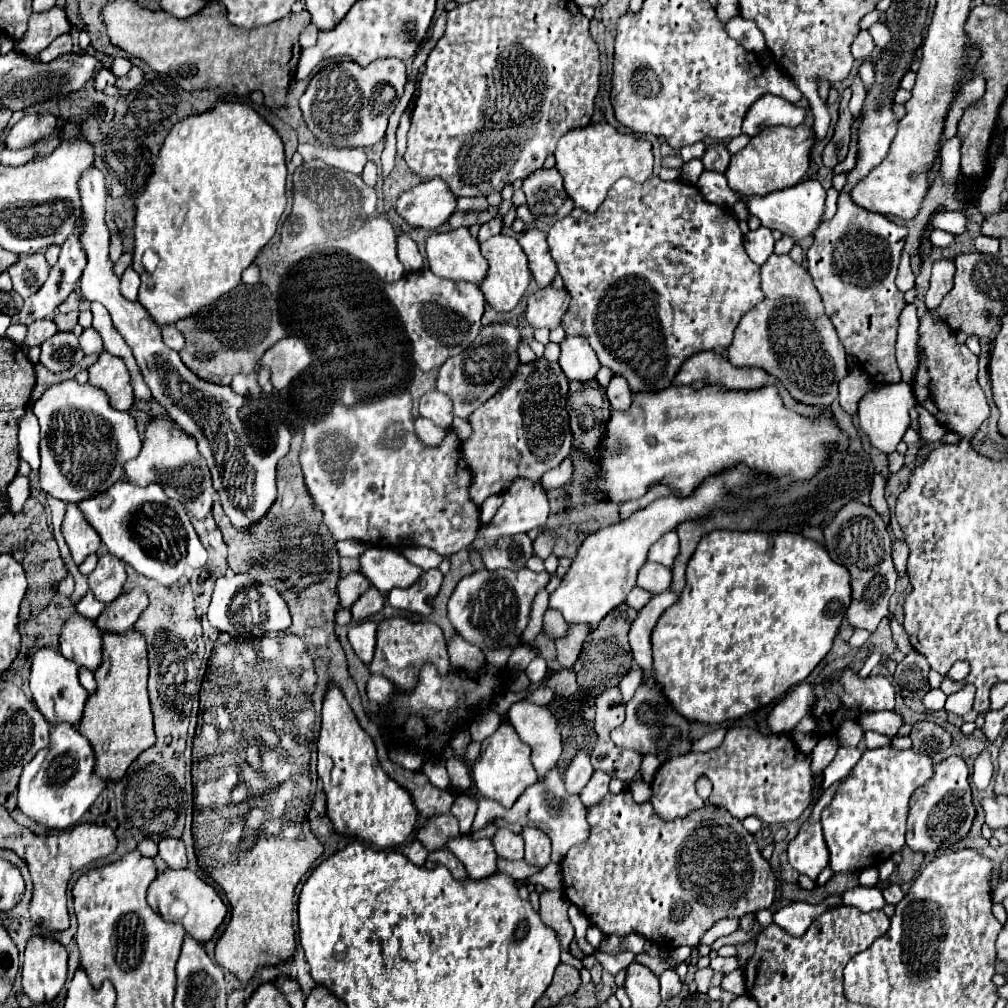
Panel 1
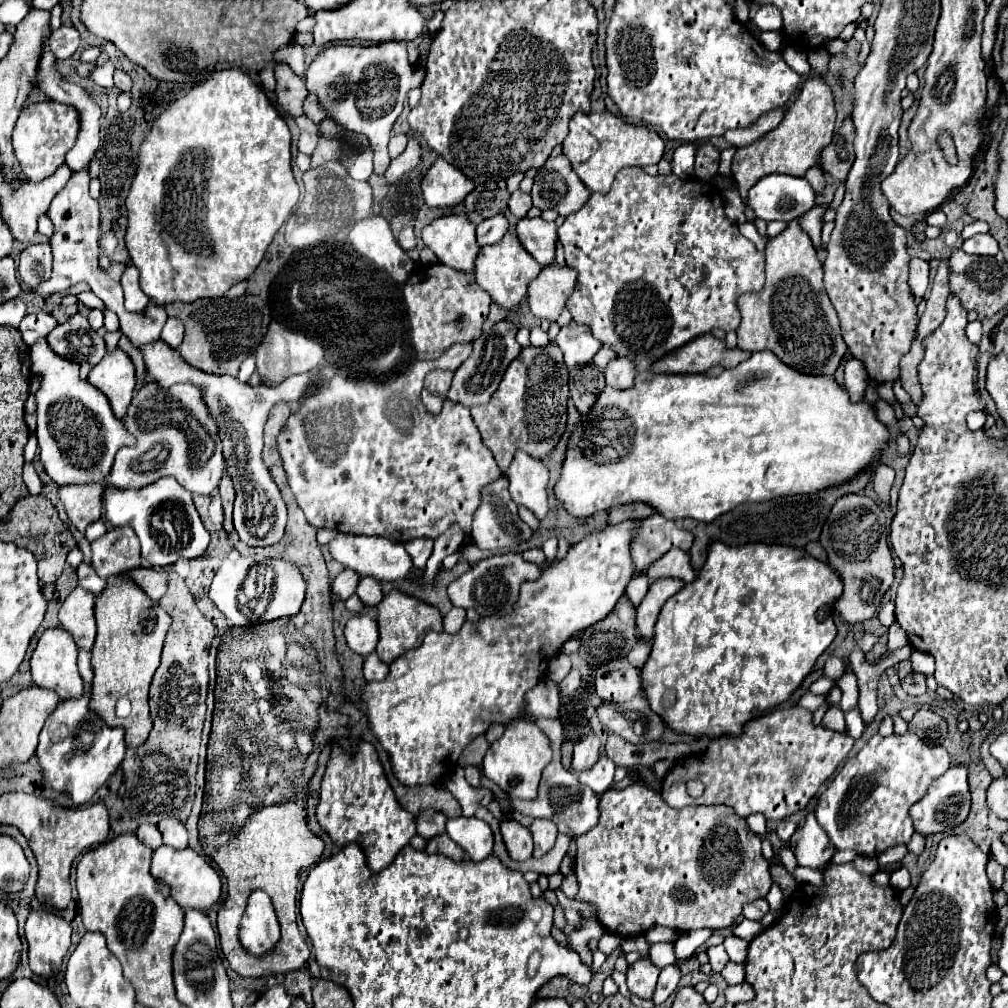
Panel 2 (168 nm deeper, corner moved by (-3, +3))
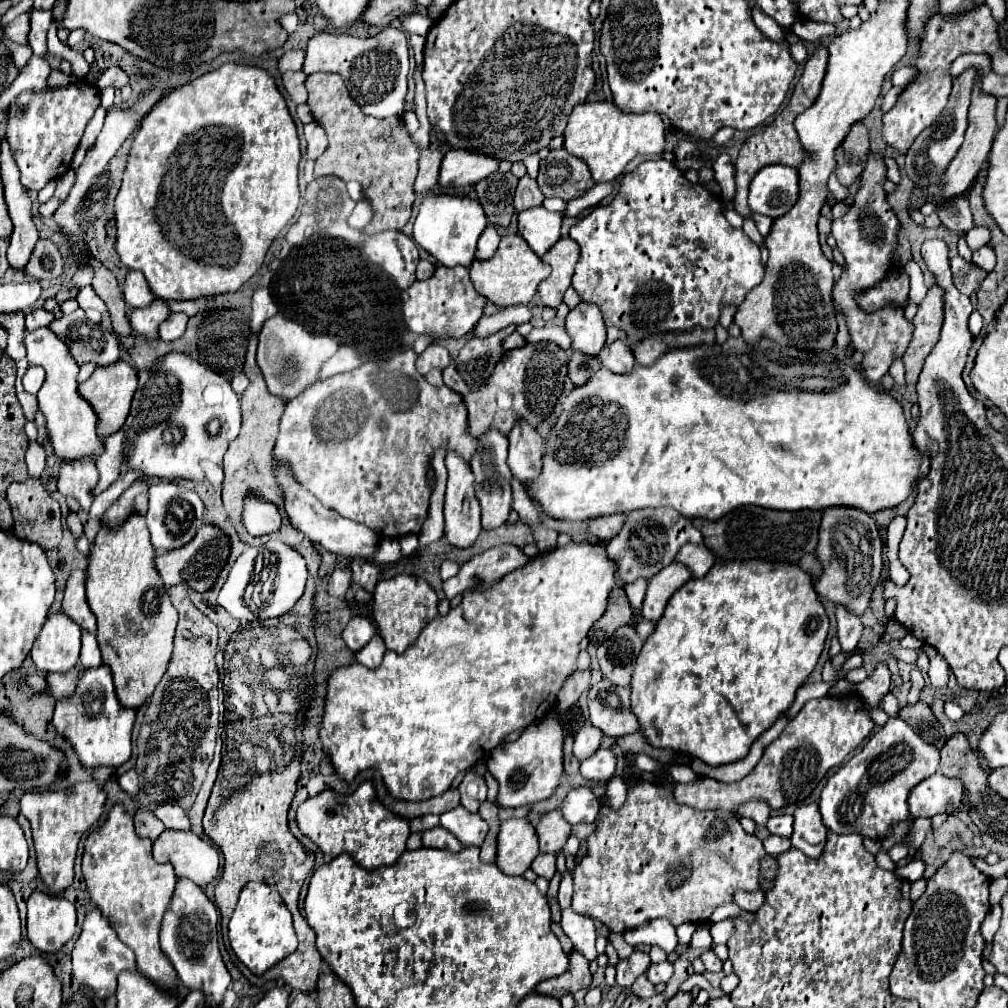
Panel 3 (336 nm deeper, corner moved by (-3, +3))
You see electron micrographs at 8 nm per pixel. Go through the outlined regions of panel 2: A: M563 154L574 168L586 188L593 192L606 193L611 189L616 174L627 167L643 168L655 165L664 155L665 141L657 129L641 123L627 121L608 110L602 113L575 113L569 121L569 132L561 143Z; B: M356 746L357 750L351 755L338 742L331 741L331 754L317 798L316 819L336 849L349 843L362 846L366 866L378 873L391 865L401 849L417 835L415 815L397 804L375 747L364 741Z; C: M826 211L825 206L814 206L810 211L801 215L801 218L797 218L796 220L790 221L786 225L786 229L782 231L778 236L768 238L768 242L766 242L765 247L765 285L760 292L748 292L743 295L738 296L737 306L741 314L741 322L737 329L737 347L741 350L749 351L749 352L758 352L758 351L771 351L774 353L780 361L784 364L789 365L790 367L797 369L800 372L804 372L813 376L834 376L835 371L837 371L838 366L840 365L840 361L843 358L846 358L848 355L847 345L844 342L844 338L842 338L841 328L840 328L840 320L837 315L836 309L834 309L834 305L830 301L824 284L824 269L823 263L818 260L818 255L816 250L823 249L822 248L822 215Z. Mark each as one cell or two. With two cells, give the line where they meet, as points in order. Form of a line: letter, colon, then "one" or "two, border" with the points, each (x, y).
A: one
B: one
C: two, border (800, 219), (801, 228), (816, 249)

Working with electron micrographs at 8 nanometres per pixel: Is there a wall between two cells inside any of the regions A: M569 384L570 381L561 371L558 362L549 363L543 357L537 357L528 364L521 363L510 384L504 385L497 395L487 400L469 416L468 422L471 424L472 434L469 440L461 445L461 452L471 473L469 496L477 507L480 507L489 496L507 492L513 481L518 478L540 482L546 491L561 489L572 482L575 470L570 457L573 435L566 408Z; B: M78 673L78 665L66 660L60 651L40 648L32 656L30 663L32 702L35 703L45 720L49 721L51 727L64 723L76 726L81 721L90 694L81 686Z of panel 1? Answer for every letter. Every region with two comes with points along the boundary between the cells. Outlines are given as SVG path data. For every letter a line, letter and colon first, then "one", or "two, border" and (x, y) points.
A: two, border (569, 457), (565, 457), (557, 465), (549, 469), (540, 478), (540, 481)
B: one

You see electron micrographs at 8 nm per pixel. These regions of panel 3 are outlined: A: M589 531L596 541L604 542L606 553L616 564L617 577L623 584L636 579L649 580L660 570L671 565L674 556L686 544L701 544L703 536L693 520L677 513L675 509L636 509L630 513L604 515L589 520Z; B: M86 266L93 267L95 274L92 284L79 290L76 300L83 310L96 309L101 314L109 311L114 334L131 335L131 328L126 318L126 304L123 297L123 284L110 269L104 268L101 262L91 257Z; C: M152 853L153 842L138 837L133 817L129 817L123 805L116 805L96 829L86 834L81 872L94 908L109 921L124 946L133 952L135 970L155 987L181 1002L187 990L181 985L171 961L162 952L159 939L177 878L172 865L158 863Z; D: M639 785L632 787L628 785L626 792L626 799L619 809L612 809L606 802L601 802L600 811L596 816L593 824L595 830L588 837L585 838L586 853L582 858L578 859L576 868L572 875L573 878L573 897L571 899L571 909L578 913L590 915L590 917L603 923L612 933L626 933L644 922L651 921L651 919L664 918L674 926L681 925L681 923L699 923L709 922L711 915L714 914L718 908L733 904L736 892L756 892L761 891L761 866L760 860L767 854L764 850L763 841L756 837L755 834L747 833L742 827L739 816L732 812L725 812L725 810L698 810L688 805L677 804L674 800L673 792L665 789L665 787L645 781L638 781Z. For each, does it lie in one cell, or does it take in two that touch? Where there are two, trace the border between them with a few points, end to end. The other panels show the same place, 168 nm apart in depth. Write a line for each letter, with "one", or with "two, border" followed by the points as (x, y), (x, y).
A: two, border (627, 513), (623, 526), (605, 544)
B: two, border (91, 285), (91, 288), (101, 298), (108, 310)
C: one
D: one

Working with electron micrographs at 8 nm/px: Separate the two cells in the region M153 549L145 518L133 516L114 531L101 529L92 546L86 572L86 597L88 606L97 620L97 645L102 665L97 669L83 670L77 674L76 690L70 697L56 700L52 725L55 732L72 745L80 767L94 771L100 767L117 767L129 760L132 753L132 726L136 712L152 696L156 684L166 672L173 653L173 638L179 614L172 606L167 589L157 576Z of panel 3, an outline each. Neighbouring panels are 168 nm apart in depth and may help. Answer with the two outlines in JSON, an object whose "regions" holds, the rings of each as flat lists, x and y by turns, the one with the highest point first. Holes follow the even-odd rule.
{"regions":[[[133,516,114,531,101,529,92,546,86,572,86,597,88,606,97,620,97,645,102,664,112,673,117,701,125,709,138,711,146,699,152,696,156,684,166,672,173,653,173,638,179,614,172,606,167,589,157,576,153,561,157,551,153,549,145,518]],[[102,664,97,669,83,670,77,674,76,690,73,691,73,695,55,702,52,725,55,732,72,745,80,767,92,772,100,767,117,767,129,760,132,753,132,726,136,719,136,712,133,709,125,709,117,701,112,673,109,672,108,666]]]}

